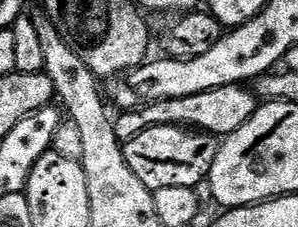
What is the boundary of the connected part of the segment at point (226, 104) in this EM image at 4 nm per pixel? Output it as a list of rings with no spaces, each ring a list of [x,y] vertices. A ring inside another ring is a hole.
[[[242,84],[220,86],[219,89],[205,90],[203,93],[192,94],[190,97],[180,97],[175,100],[164,100],[158,104],[150,104],[138,109],[138,111],[123,111],[120,118],[114,120],[116,138],[123,142],[136,138],[149,128],[155,128],[161,124],[176,124],[189,126],[194,130],[209,132],[212,136],[225,138],[231,136],[244,122],[252,118],[252,114],[258,109],[260,100],[249,87]]]

